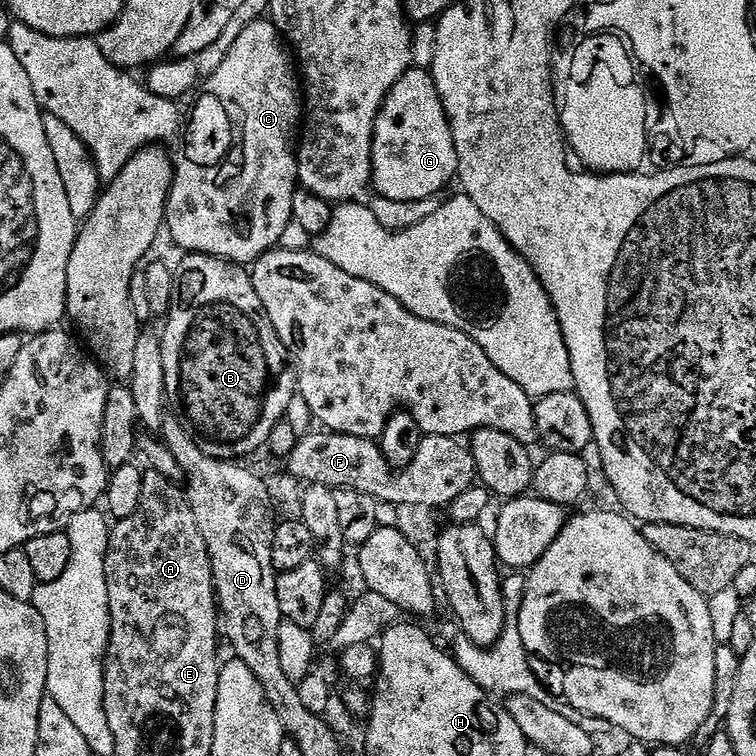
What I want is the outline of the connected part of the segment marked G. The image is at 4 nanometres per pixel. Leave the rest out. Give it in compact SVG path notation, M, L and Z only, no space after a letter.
M413 66L390 90L376 120L376 134L372 139L372 184L377 188L375 191L394 202L418 202L422 198L440 196L443 188L457 179L459 167L452 125L448 123L448 115L432 81L431 71L424 69L423 72L419 66Z

